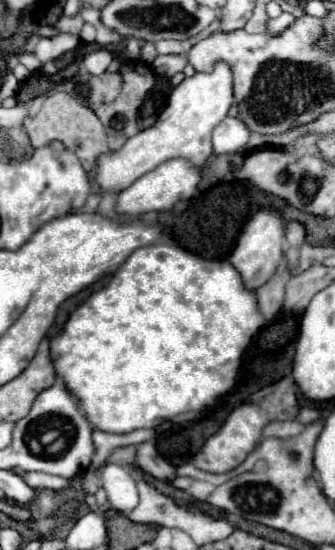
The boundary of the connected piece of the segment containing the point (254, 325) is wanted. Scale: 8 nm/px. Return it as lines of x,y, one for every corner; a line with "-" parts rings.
154,244
134,250
102,290
78,304
62,326
50,328
50,360
94,428
128,434
180,416
189,422
208,415
207,406
215,408
220,396
234,389
240,356
262,326
256,294
242,286
228,260
206,260
180,246

